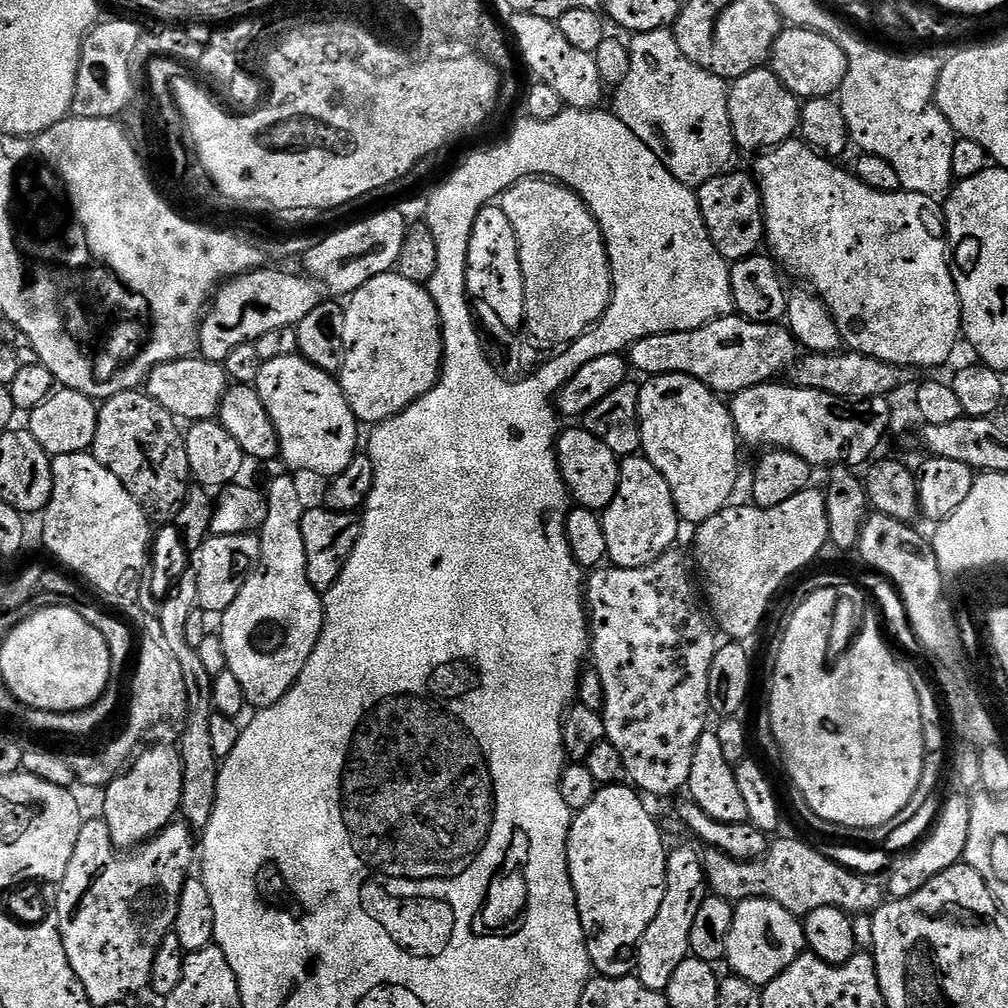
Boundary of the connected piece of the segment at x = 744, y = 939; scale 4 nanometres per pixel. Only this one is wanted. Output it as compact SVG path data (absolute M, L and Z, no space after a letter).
M741 900L733 907L730 938L726 942L726 964L737 976L746 978L751 984L763 986L769 984L794 958L798 958L805 951L804 926L801 917L795 916L786 906L778 906L773 900Z

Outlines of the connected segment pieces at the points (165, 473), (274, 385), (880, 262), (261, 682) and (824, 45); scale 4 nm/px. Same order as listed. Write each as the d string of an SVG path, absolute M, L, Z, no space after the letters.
M144 390L119 392L118 395L111 396L99 405L96 417L98 426L94 430L91 456L102 462L102 466L106 466L106 470L110 470L110 474L114 474L114 478L118 478L118 482L122 482L122 486L130 490L132 497L144 507L145 512L175 513L188 493L192 474L190 458L186 458L185 433L182 428L180 432L179 426L176 425L179 424L177 417L165 410L158 402L154 402L154 398L150 398Z
M299 354L274 358L261 363L254 387L262 398L262 406L266 406L266 414L270 414L270 422L274 422L280 443L279 459L285 460L290 469L314 470L333 478L350 466L358 453L358 421L333 373L322 371Z
M800 138L790 139L785 144L778 145L777 148L769 148L763 154L757 155L755 160L754 179L757 186L760 187L760 197L764 203L764 239L767 251L781 269L789 268L794 275L800 276L796 278L810 282L810 287L820 295L822 302L830 310L840 331L841 341L851 351L861 352L870 358L878 358L882 362L897 364L909 370L936 368L939 364L946 363L956 348L956 339L958 341L961 339L962 325L960 322L960 299L956 293L956 287L952 281L952 271L948 265L948 241L941 201L926 194L914 194L903 190L898 192L874 190L863 184L849 169L847 172L846 169L836 165L839 163L815 152Z
M288 474L274 477L266 487L266 495L266 522L258 529L260 557L242 590L238 590L238 598L234 598L234 602L230 602L228 609L219 617L218 629L222 650L226 650L227 671L238 678L245 701L251 707L253 704L256 710L274 706L274 702L281 700L292 689L324 629L324 601L321 593L316 592L306 578L306 546L302 546L300 525L305 510L298 498L293 477Z
M788 26L774 42L770 67L774 74L778 74L786 90L805 101L823 96L835 97L846 78L848 59L842 46L838 46L838 42L834 42L826 34L815 32L813 28Z

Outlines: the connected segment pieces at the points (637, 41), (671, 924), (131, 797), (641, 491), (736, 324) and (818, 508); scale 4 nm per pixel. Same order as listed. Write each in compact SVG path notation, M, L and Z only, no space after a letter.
M659 28L649 32L638 32L631 37L628 44L630 50L630 74L615 85L616 97L610 104L611 111L638 138L648 141L650 150L658 154L662 166L678 178L678 182L687 184L689 188L699 189L701 184L710 182L710 178L720 175L729 167L734 153L732 127L728 113L729 85L712 72L707 72L702 66L690 62L682 50L678 50L675 35L668 28Z
M695 843L692 844L680 844L668 852L664 897L658 906L658 914L654 914L654 922L646 926L646 934L642 934L639 944L634 949L634 975L642 982L642 986L646 986L646 990L667 993L670 978L674 978L674 970L678 970L678 966L682 966L682 962L689 959L690 929L694 926L698 906L702 906L702 902L710 895L708 876L704 873L704 857L701 849Z
M156 744L131 761L132 769L121 771L103 789L103 820L108 823L110 838L121 850L131 850L148 843L152 837L177 819L182 802L183 762L179 747Z
M643 454L620 460L618 488L608 508L604 509L602 519L608 560L618 568L637 568L654 562L670 551L682 529L682 521L676 512L666 478L658 474L658 470Z
M739 314L719 316L698 330L685 332L667 332L666 334L650 334L638 342L634 342L626 353L626 359L633 369L645 372L645 377L665 376L666 374L686 374L698 382L705 384L711 392L717 394L735 394L750 386L766 384L777 379L779 372L787 373L798 359L798 345L792 332L783 323L763 324L750 322Z
M809 486L807 488L803 488L801 490L801 492L799 492L798 494L794 494L794 498L790 498L789 500L787 500L787 502L782 502L782 506L770 506L769 508L758 508L758 507L756 507L755 504L753 504L751 502L745 502L745 504L736 504L736 505L735 504L736 503L733 503L731 506L723 508L723 510L721 512L719 512L718 514L714 514L710 518L706 518L706 522L702 522L695 529L695 532L696 532L696 560L695 560L695 556L694 556L694 564L695 564L695 567L698 569L698 576L699 576L699 579L702 581L702 584L703 584L702 579L704 579L704 584L705 584L706 587L708 587L708 596L707 596L707 592L706 592L706 600L707 600L707 603L710 605L710 615L711 615L713 621L715 621L715 623L718 625L719 631L721 633L723 633L723 635L724 635L724 632L725 632L725 634L728 635L728 636L725 636L725 637L731 638L733 641L748 642L748 639L750 639L751 636L754 635L755 632L759 630L760 623L763 622L764 615L767 614L768 607L771 606L772 599L774 599L775 596L776 596L776 591L778 591L779 588L782 587L783 584L786 583L787 580L790 579L791 576L795 574L795 572L802 571L803 568L806 567L807 564L811 562L811 560L815 561L817 559L819 551L822 550L823 544L826 543L827 540L829 540L829 538L828 538L828 519L826 518L826 502L824 501L823 491L821 491L821 489L819 487L816 488L816 486Z

